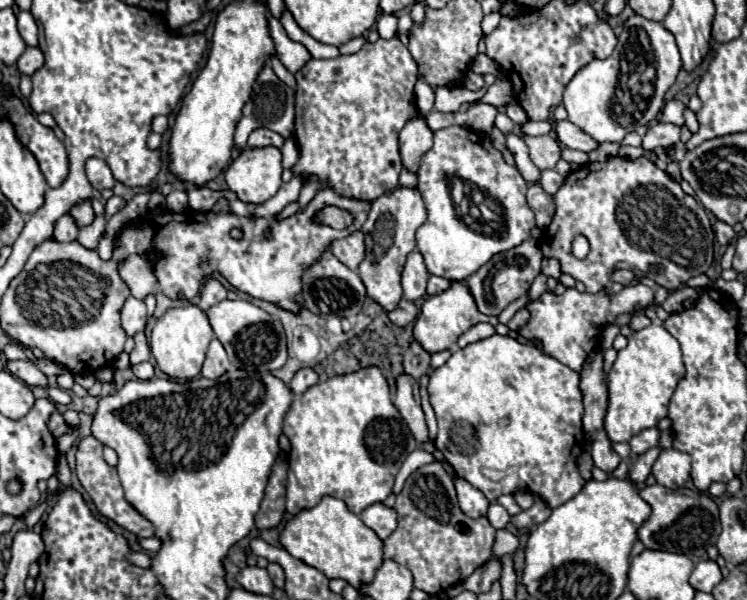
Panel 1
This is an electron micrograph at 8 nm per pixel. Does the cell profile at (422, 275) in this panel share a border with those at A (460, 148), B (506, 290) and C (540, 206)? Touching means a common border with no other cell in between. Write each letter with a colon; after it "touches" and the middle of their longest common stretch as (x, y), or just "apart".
A: touches (424, 261)
B: apart
C: apart

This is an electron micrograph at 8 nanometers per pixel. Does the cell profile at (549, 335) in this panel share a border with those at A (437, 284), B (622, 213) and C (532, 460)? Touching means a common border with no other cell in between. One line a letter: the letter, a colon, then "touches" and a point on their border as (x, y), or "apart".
A: apart
B: touches (597, 292)
C: touches (559, 361)

